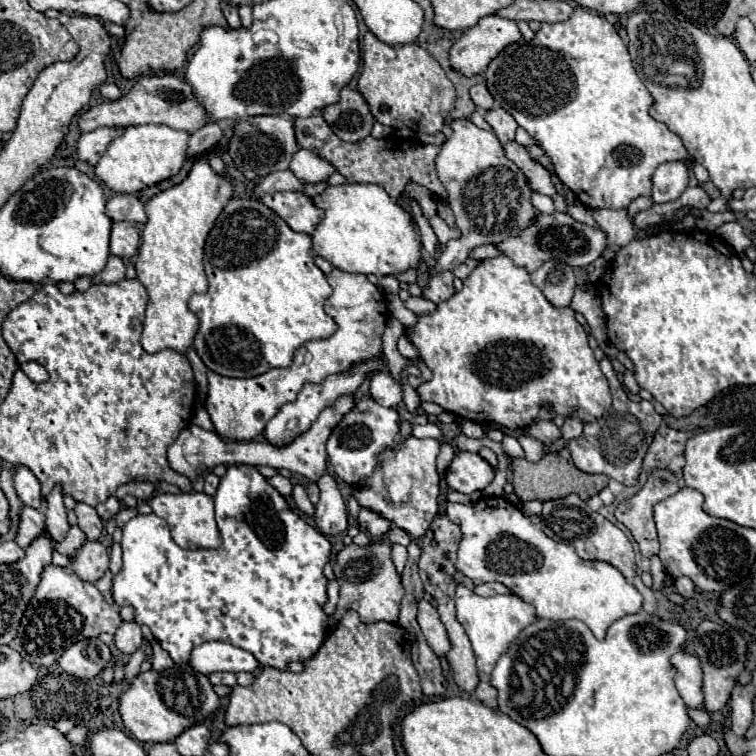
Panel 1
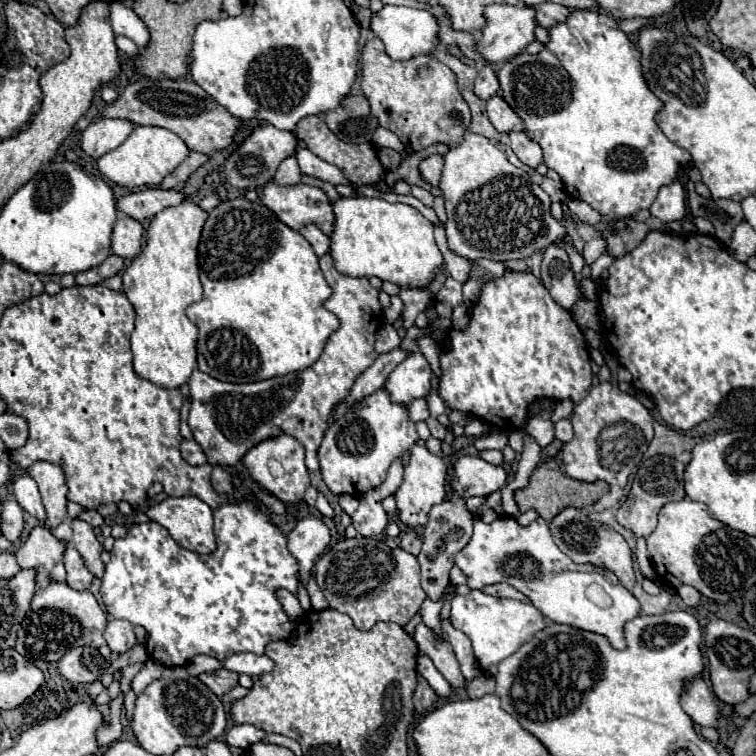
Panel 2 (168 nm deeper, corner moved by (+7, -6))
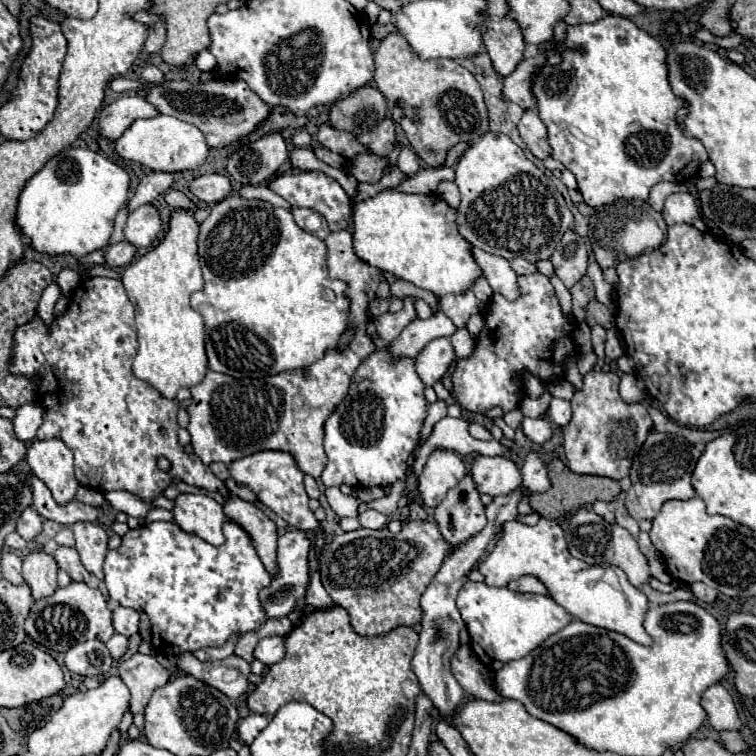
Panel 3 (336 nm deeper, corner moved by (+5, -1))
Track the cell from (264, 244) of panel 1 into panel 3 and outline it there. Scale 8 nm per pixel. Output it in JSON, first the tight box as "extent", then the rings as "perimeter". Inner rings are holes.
{"extent":[191,196,349,378],"perimeter":[[[227,196],[225,200],[213,204],[211,214],[205,218],[205,222],[201,224],[201,230],[199,230],[199,262],[201,262],[205,284],[203,284],[203,290],[191,294],[191,308],[195,312],[199,312],[205,320],[207,358],[209,358],[209,368],[215,370],[215,372],[229,374],[233,378],[265,378],[265,376],[275,376],[275,374],[295,370],[295,368],[307,368],[315,360],[323,358],[327,354],[327,350],[335,348],[341,334],[347,328],[347,322],[349,322],[349,298],[345,294],[347,284],[343,280],[337,280],[337,278],[329,276],[325,242],[319,240],[315,234],[301,230],[295,224],[293,214],[285,208],[275,208],[269,202],[247,200],[247,198],[241,198],[241,196]]]}

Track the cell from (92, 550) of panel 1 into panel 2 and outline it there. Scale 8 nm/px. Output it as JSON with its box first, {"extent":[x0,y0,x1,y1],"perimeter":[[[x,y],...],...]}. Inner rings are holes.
{"extent":[63,545,93,591],"perimeter":[[[69,545],[65,549],[63,563],[65,563],[65,569],[67,569],[67,585],[77,589],[77,591],[89,589],[89,585],[93,581],[93,573],[87,569],[85,561],[81,559],[79,551],[73,545]]]}

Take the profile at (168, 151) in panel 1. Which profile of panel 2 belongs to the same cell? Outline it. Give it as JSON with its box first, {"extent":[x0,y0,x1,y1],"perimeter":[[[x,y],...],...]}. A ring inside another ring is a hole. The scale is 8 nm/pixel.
{"extent":[97,127,189,187],"perimeter":[[[135,127],[133,133],[113,151],[97,159],[101,175],[121,187],[159,187],[189,155],[187,145],[169,129],[163,127]]]}

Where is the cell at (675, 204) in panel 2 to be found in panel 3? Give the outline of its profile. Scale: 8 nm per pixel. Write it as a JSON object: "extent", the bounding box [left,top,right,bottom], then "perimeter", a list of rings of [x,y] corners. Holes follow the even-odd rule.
{"extent":[663,194,699,226],"perimeter":[[[671,194],[663,206],[663,218],[667,226],[673,224],[693,224],[699,218],[699,206],[691,194]]]}

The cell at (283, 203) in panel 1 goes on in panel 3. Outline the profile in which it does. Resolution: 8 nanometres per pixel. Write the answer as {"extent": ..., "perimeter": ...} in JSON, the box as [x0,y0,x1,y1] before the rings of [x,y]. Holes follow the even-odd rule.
{"extent":[269,170,351,230],"perimeter":[[[311,170],[311,172],[287,172],[287,174],[279,174],[269,182],[269,188],[279,194],[281,198],[285,198],[293,208],[311,208],[315,212],[319,212],[329,228],[335,230],[345,230],[349,228],[349,210],[351,210],[351,200],[345,194],[345,190],[339,186],[337,180],[333,180],[331,176]]]}

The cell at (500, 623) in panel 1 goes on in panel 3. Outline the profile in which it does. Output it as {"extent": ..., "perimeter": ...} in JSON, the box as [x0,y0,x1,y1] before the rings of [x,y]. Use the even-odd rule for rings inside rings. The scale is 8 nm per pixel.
{"extent":[457,580,573,672],"perimeter":[[[467,580],[457,596],[457,608],[467,624],[471,636],[471,648],[485,668],[497,672],[509,660],[519,660],[535,650],[545,638],[565,628],[573,616],[553,602],[551,596],[519,594],[509,588],[493,588],[483,582]]]}

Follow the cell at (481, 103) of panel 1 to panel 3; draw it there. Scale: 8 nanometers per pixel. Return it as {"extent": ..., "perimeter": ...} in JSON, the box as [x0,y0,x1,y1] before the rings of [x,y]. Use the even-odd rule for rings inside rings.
{"extent":[483,14,527,76],"perimeter":[[[509,14],[503,18],[489,16],[487,32],[483,38],[497,74],[509,76],[515,70],[517,62],[523,58],[523,50],[527,44],[517,20]]]}

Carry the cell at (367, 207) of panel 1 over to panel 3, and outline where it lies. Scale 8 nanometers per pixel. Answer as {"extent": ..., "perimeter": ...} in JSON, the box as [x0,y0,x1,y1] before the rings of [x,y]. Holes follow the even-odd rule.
{"extent":[353,190,483,296],"perimeter":[[[395,190],[379,192],[377,196],[355,204],[353,216],[353,244],[355,254],[367,264],[391,272],[393,276],[407,280],[419,288],[431,290],[435,296],[461,294],[469,290],[477,278],[483,276],[483,270],[473,258],[473,244],[469,244],[457,228],[457,210],[451,208],[437,194],[403,194]]]}

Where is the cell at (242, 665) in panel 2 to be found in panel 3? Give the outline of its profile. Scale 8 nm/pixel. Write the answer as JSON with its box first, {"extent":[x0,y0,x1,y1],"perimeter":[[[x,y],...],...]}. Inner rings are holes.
{"extent":[255,636,285,666],"perimeter":[[[269,636],[263,638],[257,648],[255,648],[255,658],[261,660],[263,664],[271,666],[275,662],[279,662],[285,656],[285,644],[283,644],[285,636]]]}

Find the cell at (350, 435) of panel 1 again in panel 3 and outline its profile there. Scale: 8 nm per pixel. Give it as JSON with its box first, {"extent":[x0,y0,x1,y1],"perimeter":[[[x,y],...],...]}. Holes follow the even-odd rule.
{"extent":[321,350,427,488],"perimeter":[[[375,350],[361,362],[357,372],[351,378],[351,386],[347,396],[341,400],[341,404],[331,412],[331,416],[323,424],[325,440],[325,456],[327,464],[323,468],[321,480],[325,486],[341,486],[349,484],[353,488],[373,488],[373,486],[391,486],[395,480],[405,476],[407,458],[415,444],[421,438],[423,422],[427,416],[427,398],[423,394],[425,384],[415,372],[415,360],[413,358],[393,358],[389,350]]]}

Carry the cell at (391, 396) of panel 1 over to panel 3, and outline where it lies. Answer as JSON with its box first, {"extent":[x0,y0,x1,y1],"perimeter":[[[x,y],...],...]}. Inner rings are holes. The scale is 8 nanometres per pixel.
{"extent":[415,338,455,386],"perimeter":[[[437,338],[429,342],[421,354],[415,358],[415,368],[425,386],[433,386],[449,370],[455,360],[455,348],[447,338]]]}

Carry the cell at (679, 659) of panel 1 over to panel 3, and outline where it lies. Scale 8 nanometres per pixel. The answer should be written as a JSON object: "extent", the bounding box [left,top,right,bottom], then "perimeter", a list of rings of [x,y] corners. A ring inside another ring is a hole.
{"extent":[701,684,741,732],"perimeter":[[[713,684],[711,688],[707,688],[701,704],[707,712],[709,724],[715,730],[721,732],[721,730],[739,730],[741,728],[741,718],[737,714],[735,702],[721,684]]]}

